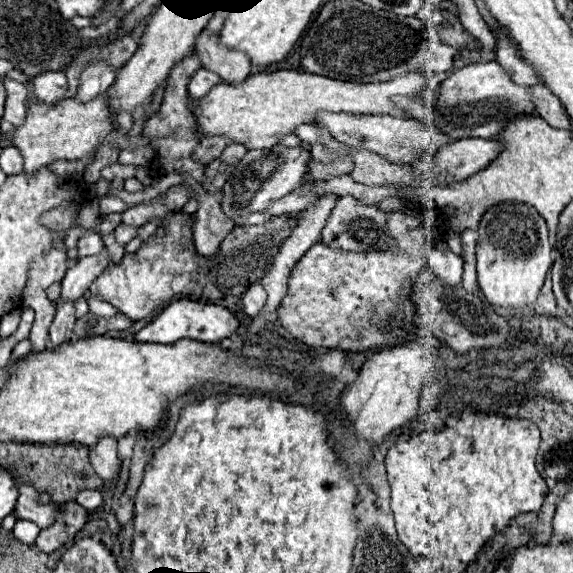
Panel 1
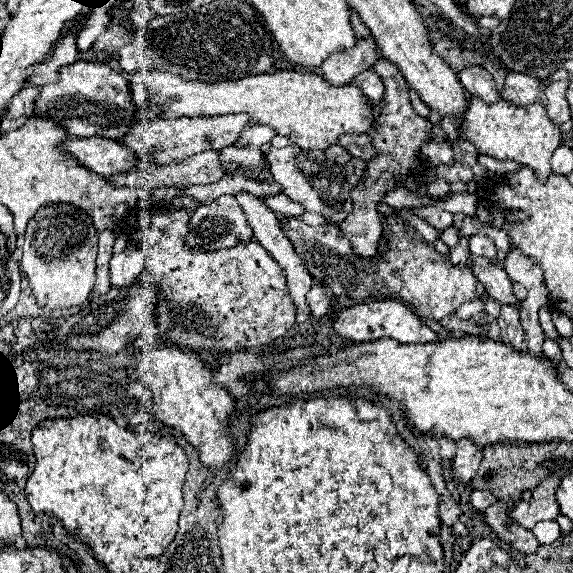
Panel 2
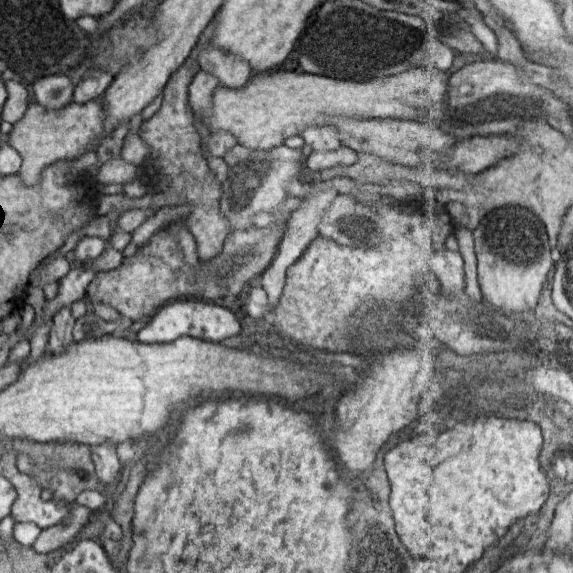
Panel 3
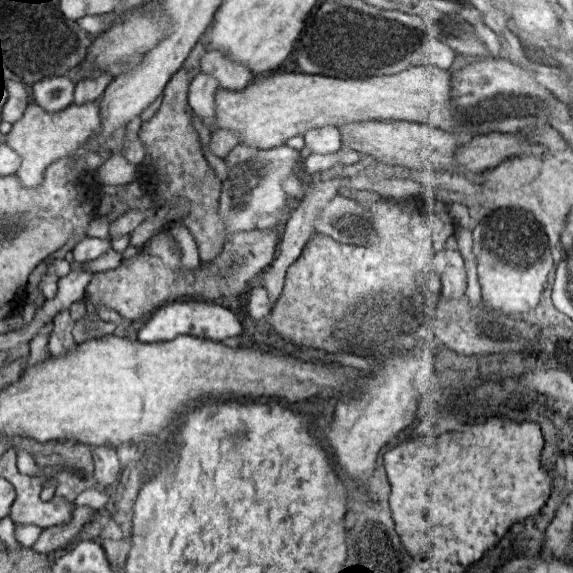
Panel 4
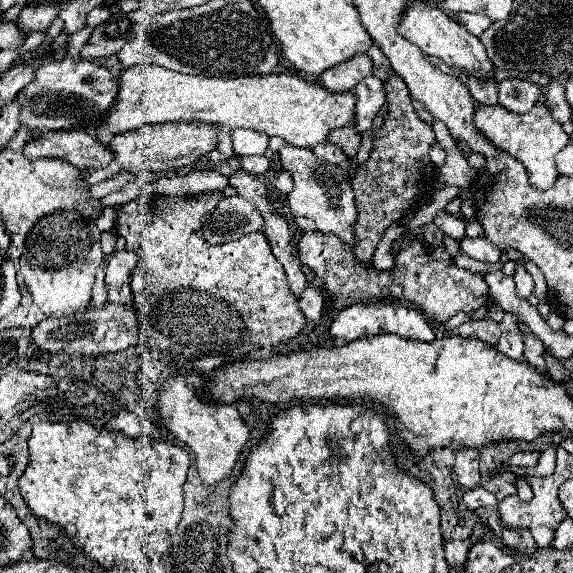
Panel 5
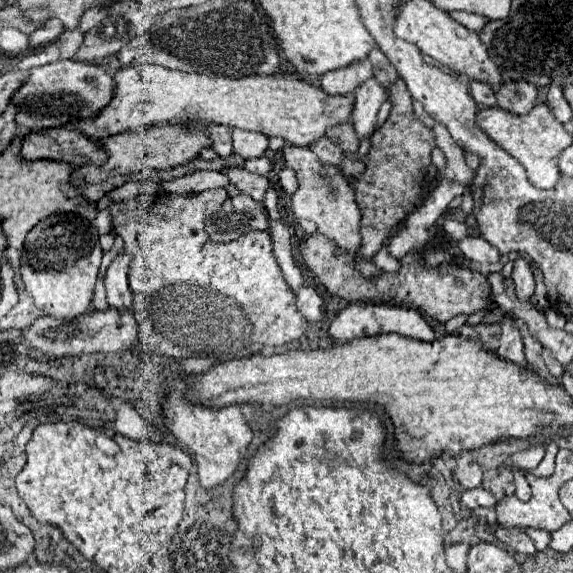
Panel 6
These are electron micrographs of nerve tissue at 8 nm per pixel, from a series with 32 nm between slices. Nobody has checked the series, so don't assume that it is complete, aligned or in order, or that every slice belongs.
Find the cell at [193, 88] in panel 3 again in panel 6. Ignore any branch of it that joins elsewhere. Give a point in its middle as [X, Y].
[367, 100]

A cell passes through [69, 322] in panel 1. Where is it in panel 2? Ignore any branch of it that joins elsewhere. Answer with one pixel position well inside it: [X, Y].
[511, 334]

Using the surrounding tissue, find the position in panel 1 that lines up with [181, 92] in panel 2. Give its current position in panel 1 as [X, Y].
[391, 92]

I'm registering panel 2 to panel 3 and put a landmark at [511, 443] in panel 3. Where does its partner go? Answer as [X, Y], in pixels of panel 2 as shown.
[61, 443]

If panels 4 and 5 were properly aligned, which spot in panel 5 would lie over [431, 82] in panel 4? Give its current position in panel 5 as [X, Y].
[141, 82]

